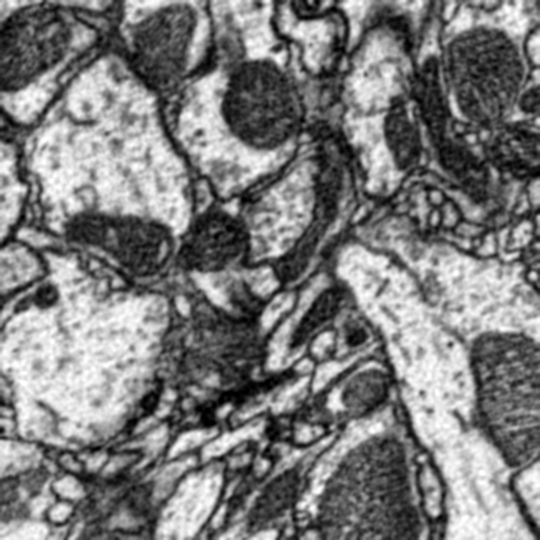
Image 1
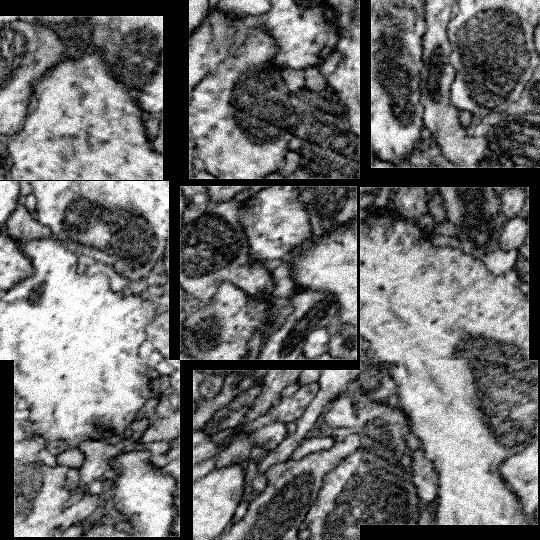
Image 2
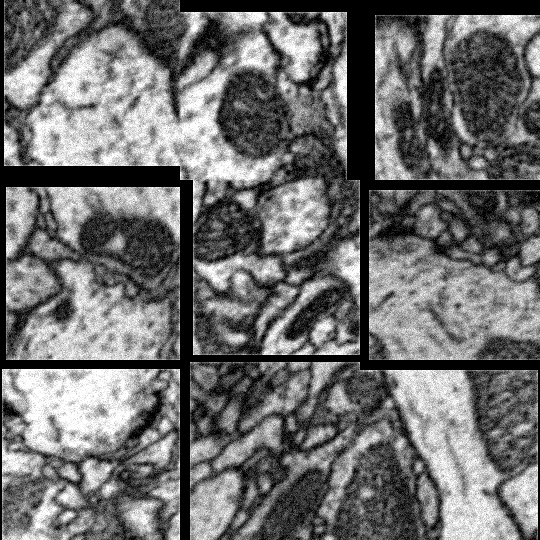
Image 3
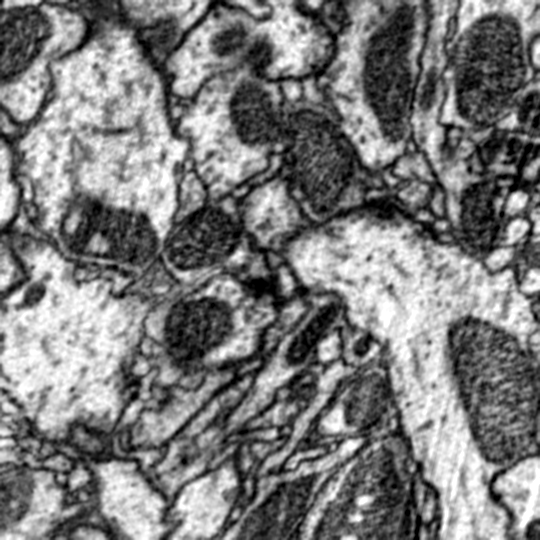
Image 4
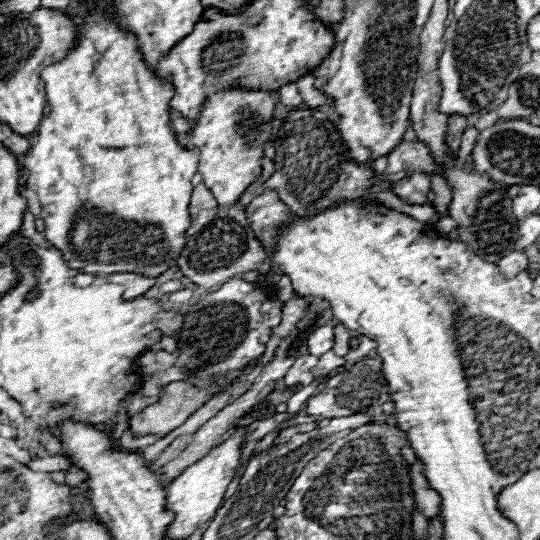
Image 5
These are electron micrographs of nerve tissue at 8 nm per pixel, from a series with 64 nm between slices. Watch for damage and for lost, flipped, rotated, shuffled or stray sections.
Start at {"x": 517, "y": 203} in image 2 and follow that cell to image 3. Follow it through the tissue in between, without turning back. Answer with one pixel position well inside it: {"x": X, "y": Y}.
{"x": 531, "y": 218}

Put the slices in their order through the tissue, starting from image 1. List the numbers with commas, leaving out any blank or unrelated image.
1, 3, 2, 4, 5

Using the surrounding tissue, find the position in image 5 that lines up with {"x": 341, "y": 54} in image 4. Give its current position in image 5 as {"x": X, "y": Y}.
{"x": 345, "y": 47}

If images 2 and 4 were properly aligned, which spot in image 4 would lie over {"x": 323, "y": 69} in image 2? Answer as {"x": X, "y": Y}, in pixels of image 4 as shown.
{"x": 322, "y": 80}

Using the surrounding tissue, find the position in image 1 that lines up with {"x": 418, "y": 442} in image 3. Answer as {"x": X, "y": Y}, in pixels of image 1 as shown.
{"x": 421, "y": 435}

